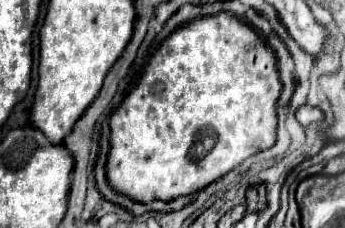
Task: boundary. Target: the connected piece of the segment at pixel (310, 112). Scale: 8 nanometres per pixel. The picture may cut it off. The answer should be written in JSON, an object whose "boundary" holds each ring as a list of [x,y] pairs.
{"boundary":[[[303,105],[297,109],[297,121],[307,127],[307,125],[313,125],[313,123],[319,123],[323,121],[323,113],[319,107],[313,107],[313,105]]]}

